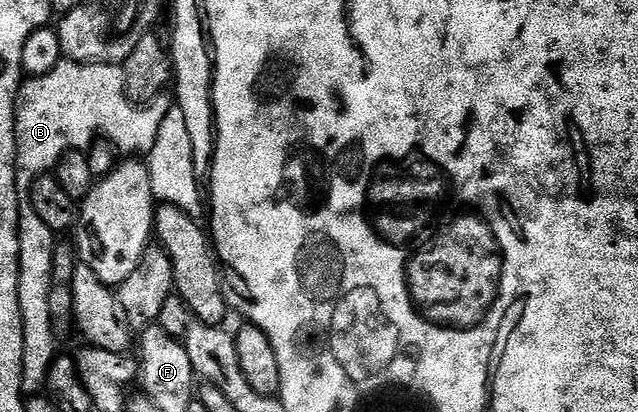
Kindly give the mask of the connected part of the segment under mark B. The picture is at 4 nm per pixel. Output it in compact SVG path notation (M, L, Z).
M61 59L51 71L40 76L29 76L16 95L16 190L19 193L19 257L20 278L18 279L18 303L22 311L24 328L24 354L22 355L21 390L31 395L45 388L48 369L58 356L58 338L51 329L49 296L51 287L51 264L54 260L56 235L46 227L32 207L32 183L40 177L51 174L62 155L73 151L87 151L97 138L106 139L107 144L124 155L144 155L154 147L158 137L159 124L166 118L170 106L167 96L161 95L155 101L137 107L124 94L124 70L120 65L105 65L104 81L84 82L85 66L78 61Z

